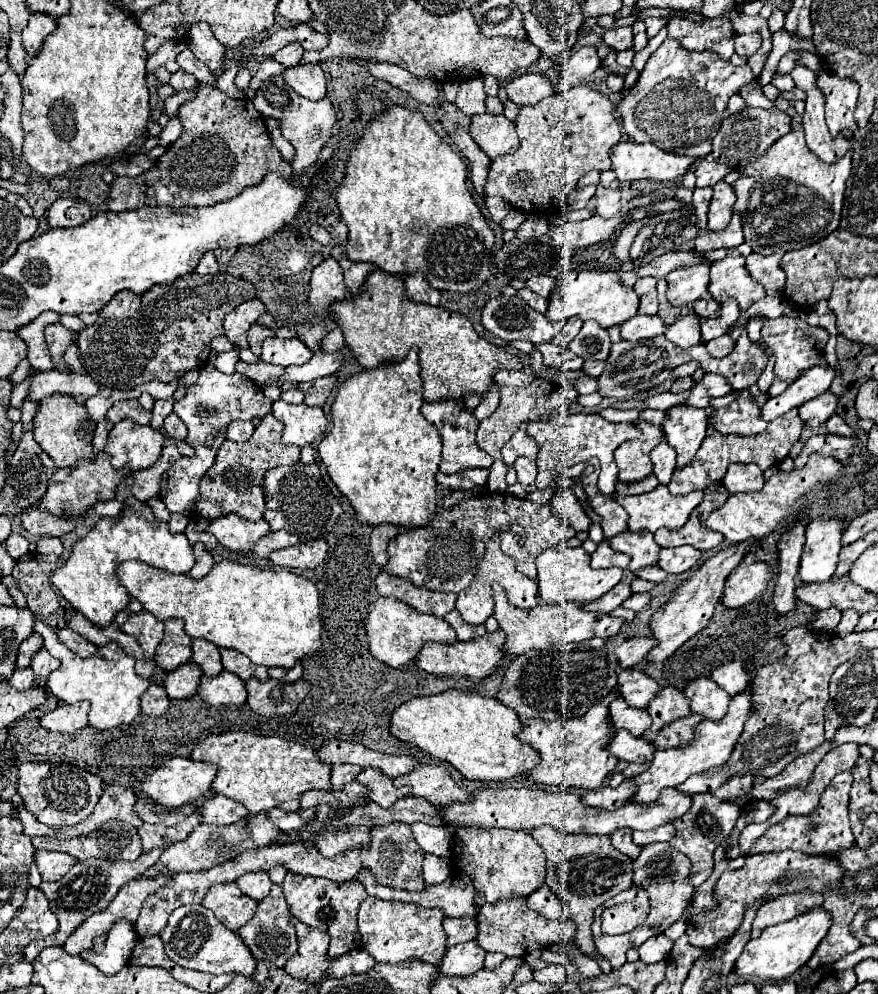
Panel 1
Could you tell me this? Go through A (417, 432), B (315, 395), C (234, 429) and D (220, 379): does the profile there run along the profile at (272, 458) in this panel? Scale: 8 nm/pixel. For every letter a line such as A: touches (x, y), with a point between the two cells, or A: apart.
A: apart
B: apart
C: touches (241, 441)
D: touches (204, 474)

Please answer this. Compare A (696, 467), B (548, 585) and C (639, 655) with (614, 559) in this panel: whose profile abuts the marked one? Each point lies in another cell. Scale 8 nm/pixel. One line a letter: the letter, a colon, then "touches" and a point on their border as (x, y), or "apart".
A: apart
B: touches (602, 568)
C: apart

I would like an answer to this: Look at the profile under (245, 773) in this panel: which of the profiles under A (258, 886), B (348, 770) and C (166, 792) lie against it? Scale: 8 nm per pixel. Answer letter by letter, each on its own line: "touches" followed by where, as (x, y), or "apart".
A: apart
B: touches (329, 777)
C: touches (208, 763)

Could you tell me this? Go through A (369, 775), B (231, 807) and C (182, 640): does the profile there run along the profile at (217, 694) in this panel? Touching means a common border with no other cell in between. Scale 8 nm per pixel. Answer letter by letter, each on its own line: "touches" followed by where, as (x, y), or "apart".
A: apart
B: apart
C: apart

